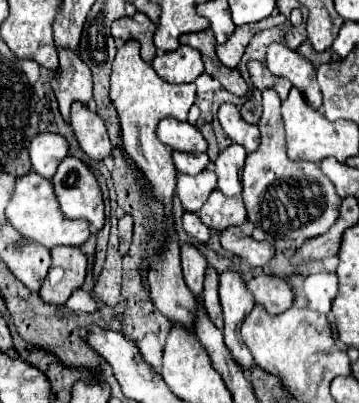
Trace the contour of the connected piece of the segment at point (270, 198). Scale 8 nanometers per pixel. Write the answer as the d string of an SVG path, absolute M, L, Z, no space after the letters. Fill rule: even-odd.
M271 88L263 90L263 116L257 126L261 130L261 144L255 152L247 154L243 168L243 202L247 206L249 222L255 226L253 238L269 242L291 238L303 242L327 232L339 216L341 198L335 192L333 182L321 172L319 164L287 158L281 100Z

